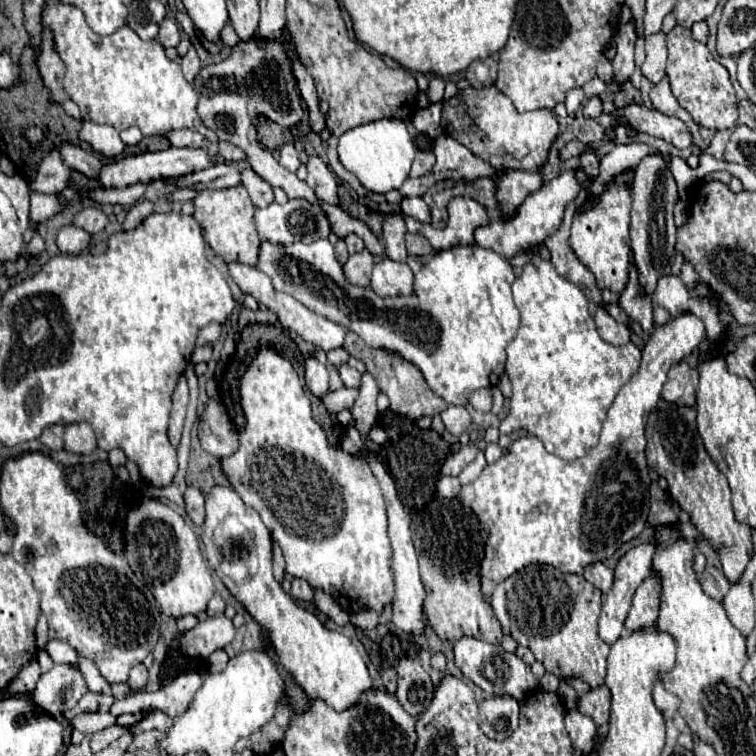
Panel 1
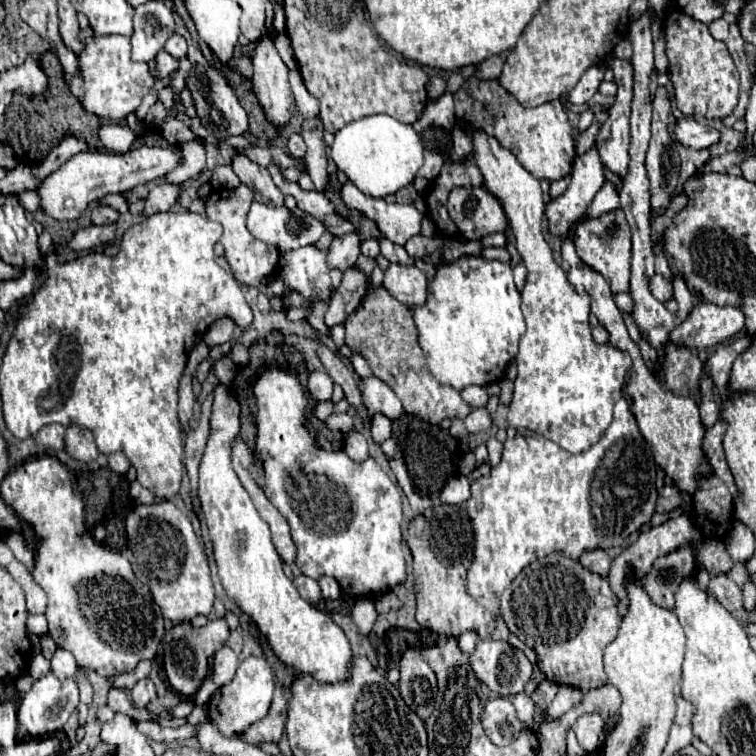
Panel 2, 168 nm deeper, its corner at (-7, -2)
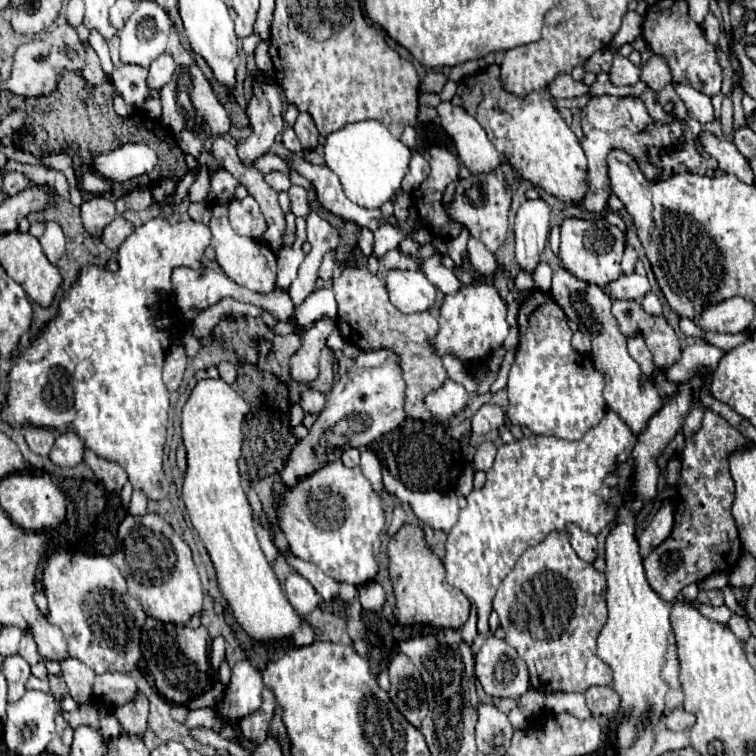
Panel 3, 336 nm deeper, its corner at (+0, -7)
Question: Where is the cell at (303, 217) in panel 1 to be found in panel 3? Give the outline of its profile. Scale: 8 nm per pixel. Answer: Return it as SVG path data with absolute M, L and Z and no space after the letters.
M247 196L243 200L231 200L229 220L237 234L251 236L255 240L261 240L261 236L265 234L265 228L267 228L267 222L259 210L259 204L251 196Z

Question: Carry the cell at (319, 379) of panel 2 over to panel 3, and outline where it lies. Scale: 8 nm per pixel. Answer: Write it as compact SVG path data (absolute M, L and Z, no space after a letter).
M307 388L301 392L299 404L307 414L319 414L325 408L325 394L315 390L315 388Z

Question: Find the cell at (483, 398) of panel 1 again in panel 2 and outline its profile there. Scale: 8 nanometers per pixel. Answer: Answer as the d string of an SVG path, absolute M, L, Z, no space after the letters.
M468 385L460 391L462 399L470 405L470 407L484 407L488 403L488 393L484 387L478 387L478 385Z

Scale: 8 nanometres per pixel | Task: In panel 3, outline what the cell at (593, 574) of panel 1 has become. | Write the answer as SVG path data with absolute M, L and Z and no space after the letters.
M575 524L569 526L567 534L569 534L571 546L573 546L573 550L577 552L577 556L579 556L581 560L585 560L585 562L595 562L595 558L597 558L597 540L595 540L595 536L583 532L583 530L577 528Z

